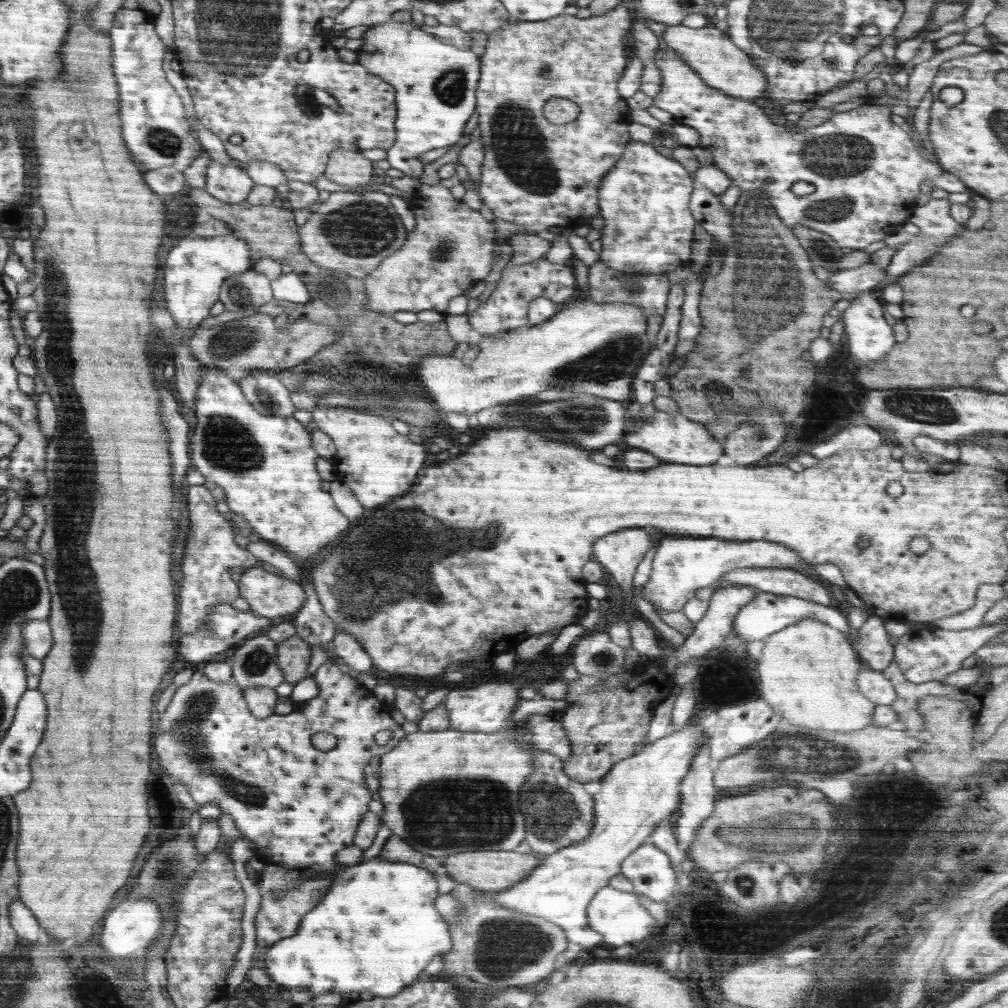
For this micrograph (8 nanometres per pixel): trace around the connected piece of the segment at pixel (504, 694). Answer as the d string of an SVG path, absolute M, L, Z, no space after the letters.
M482 682L476 687L452 689L443 702L450 718L450 729L461 731L494 732L511 726L512 713L517 708L520 696L515 684L510 682Z

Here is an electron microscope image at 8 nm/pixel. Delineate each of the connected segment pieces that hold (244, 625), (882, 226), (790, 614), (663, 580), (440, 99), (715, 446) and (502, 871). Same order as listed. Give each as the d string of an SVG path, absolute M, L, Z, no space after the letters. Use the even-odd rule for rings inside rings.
M216 603L208 611L208 615L204 619L204 627L200 631L196 629L192 633L181 635L176 646L189 664L194 662L194 665L202 666L207 661L211 661L216 654L220 654L220 652L246 641L248 636L265 634L266 630L268 631L272 626L271 618L254 615L250 610L237 610L230 603Z
M658 48L653 62L660 71L662 84L653 98L653 105L670 112L675 122L696 128L700 136L698 146L710 150L712 165L734 180L740 192L762 192L786 228L802 224L816 232L824 232L842 248L865 249L872 242L898 232L902 224L909 220L917 207L916 196L922 190L924 180L930 180L933 187L949 193L971 191L957 176L944 171L938 162L919 154L906 128L892 121L890 108L866 103L864 107L834 113L826 122L806 130L796 129L792 124L780 126L774 124L753 100L728 96L707 85L674 49ZM796 182L812 184L814 192L807 196L792 193L792 185Z
M758 590L756 598L752 602L748 602L744 608L740 608L734 623L732 624L732 630L738 637L742 637L742 641L750 642L753 640L766 640L774 632L778 632L783 628L789 627L790 624L796 624L800 622L800 618L814 618L822 624L828 624L832 628L836 628L850 640L850 644L854 648L858 647L860 637L858 637L858 629L854 626L850 626L847 619L845 610L838 607L826 606L808 599L804 600L796 598L795 596L778 595L774 593L764 592Z
M674 536L662 539L652 562L650 579L638 590L640 596L660 608L662 612L680 612L688 600L695 597L696 591L706 586L713 586L722 575L738 568L791 568L806 570L814 568L815 574L820 575L832 585L840 586L843 591L848 587L842 572L836 564L824 563L806 567L807 562L784 544L762 541L728 541L713 537Z
M392 18L388 20L388 22L382 22L382 24L376 24L370 26L370 30L362 36L364 40L363 45L360 49L356 50L357 61L363 68L366 68L366 71L370 72L371 75L378 76L378 78L382 78L384 82L390 84L392 88L395 90L395 102L396 102L396 118L395 118L395 139L394 144L386 150L386 160L389 162L392 168L397 168L404 172L406 176L411 176L412 178L417 178L420 180L421 175L424 172L424 166L422 162L419 160L419 155L428 150L438 150L438 148L448 148L448 146L452 146L460 140L463 136L464 127L466 126L466 122L468 118L474 114L476 110L476 89L477 84L480 78L480 73L482 71L481 60L479 56L476 56L472 49L457 49L452 45L447 45L440 38L435 36L434 34L427 33L422 30L421 24L416 24L414 20L410 20L408 22L396 22Z
M660 410L652 418L645 419L644 425L637 432L624 434L619 443L622 441L626 446L647 450L664 462L696 464L696 466L714 464L724 452L718 440L714 440L712 434L698 421L688 420L682 414L674 416Z
M480 851L464 852L442 859L443 872L448 874L457 884L469 885L472 889L488 893L498 893L512 889L516 884L526 881L530 872L542 864L542 856L535 853L519 853L516 851Z

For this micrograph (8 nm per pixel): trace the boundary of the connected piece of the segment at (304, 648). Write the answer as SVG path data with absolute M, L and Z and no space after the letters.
M296 634L277 644L276 662L284 674L284 682L296 683L306 678L311 645Z

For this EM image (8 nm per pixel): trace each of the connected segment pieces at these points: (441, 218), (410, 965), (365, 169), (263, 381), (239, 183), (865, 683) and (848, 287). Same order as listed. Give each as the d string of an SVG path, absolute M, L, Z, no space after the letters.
M440 183L432 186L422 184L410 207L415 216L416 227L412 231L407 231L406 241L398 251L394 251L363 279L366 311L378 312L386 316L400 311L446 312L452 298L464 295L476 282L486 278L495 264L495 228L478 210L470 208L462 199L454 198L448 188Z
M380 857L362 861L362 864L346 866L335 877L322 902L304 914L298 932L271 945L263 956L265 970L274 982L284 989L301 988L312 996L333 992L340 996L345 992L369 990L375 996L389 997L398 994L410 983L434 956L452 949L448 923L434 906L438 898L435 873L414 864L387 861Z
M340 148L330 153L324 171L330 184L341 184L352 189L369 184L377 173L374 162L364 158L361 152Z
M258 372L256 376L242 378L238 384L242 390L242 395L252 406L252 409L266 417L290 417L294 415L296 410L298 410L291 402L289 396L291 392L280 382L280 380L278 380L278 378L276 378L275 375L272 375L272 372Z
M213 159L206 166L206 192L222 202L238 204L254 188L255 182L248 176L245 167L237 162L221 164Z
M864 666L856 676L856 683L858 683L858 690L875 705L888 706L896 700L893 684L881 671Z
M864 264L854 269L843 269L830 276L830 288L838 293L850 295L851 293L870 292L877 284L881 284L887 276L887 268L874 264Z

